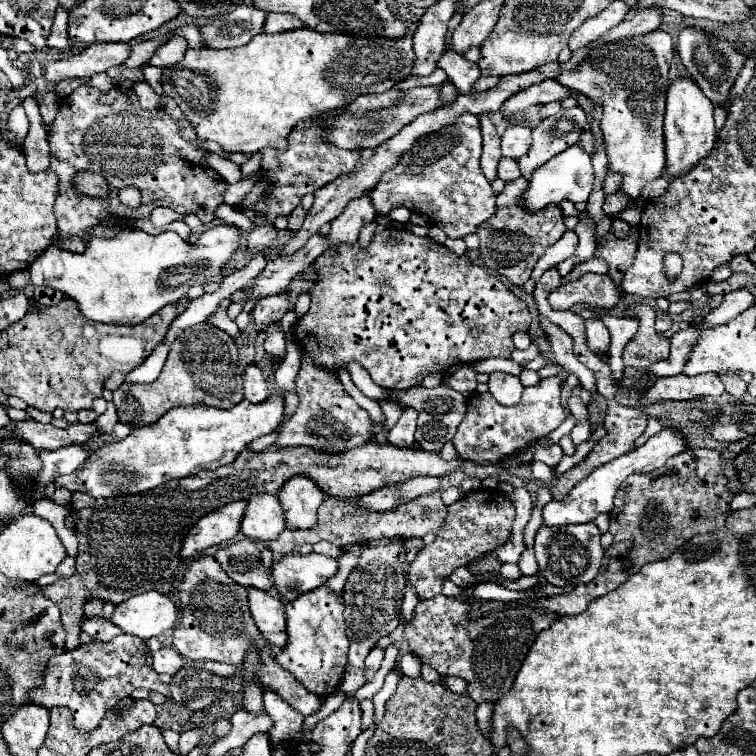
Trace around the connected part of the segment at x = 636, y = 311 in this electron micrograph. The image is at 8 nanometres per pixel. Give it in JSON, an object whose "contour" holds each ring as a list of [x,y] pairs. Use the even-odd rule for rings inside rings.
{"contour":[[[634,303],[628,309],[626,317],[638,319],[640,327],[638,327],[638,335],[624,349],[624,355],[622,355],[624,365],[636,367],[636,369],[648,369],[656,361],[666,359],[668,351],[670,351],[670,341],[660,337],[654,331],[654,319],[656,319],[654,309],[648,307],[648,305]]]}

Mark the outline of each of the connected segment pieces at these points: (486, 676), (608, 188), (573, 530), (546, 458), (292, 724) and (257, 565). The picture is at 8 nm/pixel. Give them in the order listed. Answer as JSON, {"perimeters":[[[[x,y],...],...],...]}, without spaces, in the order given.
{"perimeters":[[[[444,595],[420,601],[414,611],[414,621],[406,625],[406,639],[410,651],[422,663],[438,671],[438,675],[464,679],[466,693],[476,703],[496,703],[510,691],[516,673],[536,635],[542,629],[548,629],[556,617],[540,613],[532,607],[516,605],[514,609],[502,609],[484,615],[482,619],[470,621],[466,615],[470,607],[472,603],[464,603],[462,599],[450,599]]],[[[606,169],[606,179],[604,179],[604,183],[602,183],[604,195],[612,195],[612,193],[620,191],[620,187],[622,187],[620,183],[622,183],[622,175],[618,175],[616,171]]],[[[594,523],[570,525],[570,527],[542,525],[536,533],[534,553],[540,567],[540,575],[554,587],[566,587],[566,585],[576,587],[582,583],[590,583],[598,575],[604,557],[604,551],[600,547],[600,531]]],[[[538,445],[534,451],[534,459],[546,463],[548,467],[554,467],[562,459],[562,447],[560,445]]],[[[272,689],[264,691],[264,709],[266,713],[274,719],[274,727],[270,729],[270,745],[272,749],[278,747],[288,747],[288,749],[296,749],[296,745],[292,743],[292,737],[302,729],[304,723],[304,715],[298,713],[296,709],[292,709],[284,699],[280,699]]],[[[250,539],[232,541],[214,553],[214,559],[226,571],[226,575],[244,587],[256,587],[262,591],[272,589],[266,567],[260,561],[260,551]]]]}

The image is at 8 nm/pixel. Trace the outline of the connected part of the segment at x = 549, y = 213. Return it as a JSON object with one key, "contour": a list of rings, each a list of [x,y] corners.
{"contour":[[[520,177],[516,181],[506,183],[504,191],[498,195],[498,207],[496,215],[482,223],[478,227],[478,237],[480,237],[480,259],[482,263],[496,271],[498,275],[506,277],[512,285],[522,285],[524,281],[530,279],[530,273],[536,265],[536,261],[544,255],[544,251],[554,245],[566,231],[564,221],[562,221],[562,211],[556,205],[550,205],[542,209],[540,213],[526,213],[520,205],[522,191],[526,189],[526,179]]]}

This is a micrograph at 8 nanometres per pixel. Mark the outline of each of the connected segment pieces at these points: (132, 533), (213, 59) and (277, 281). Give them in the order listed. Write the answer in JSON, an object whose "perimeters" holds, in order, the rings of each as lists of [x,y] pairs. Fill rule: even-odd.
{"perimeters":[[[[376,441],[338,455],[316,453],[310,447],[286,447],[280,451],[270,447],[264,453],[244,449],[232,465],[224,465],[218,471],[200,471],[198,475],[186,479],[166,481],[148,493],[110,499],[94,499],[86,493],[72,493],[70,513],[76,521],[74,531],[80,539],[76,573],[44,587],[44,597],[60,607],[62,625],[66,629],[66,649],[76,649],[80,645],[80,621],[84,615],[82,607],[88,597],[98,595],[102,601],[118,605],[146,591],[170,593],[180,565],[178,553],[182,539],[200,517],[218,507],[246,499],[254,493],[276,495],[294,475],[310,477],[326,495],[350,499],[418,475],[440,477],[454,471],[462,463],[464,459],[444,461],[440,453],[428,453],[418,447],[400,449],[390,443],[378,445]]],[[[408,23],[402,39],[366,39],[340,33],[322,35],[302,27],[276,35],[260,33],[248,45],[226,51],[188,49],[180,65],[172,67],[170,97],[178,101],[178,107],[194,125],[200,139],[220,143],[228,153],[256,153],[266,147],[286,149],[286,137],[300,121],[318,119],[334,109],[346,107],[358,95],[388,91],[398,81],[410,77],[414,65],[414,27],[414,23]]],[[[314,235],[296,253],[292,253],[288,257],[278,257],[278,259],[268,261],[266,269],[256,277],[256,287],[250,293],[246,293],[244,289],[236,291],[232,301],[260,299],[260,297],[268,297],[268,295],[278,295],[280,291],[284,291],[288,287],[288,283],[296,277],[296,273],[310,267],[326,251],[326,247],[328,247],[326,243],[328,243],[326,237]]]]}

